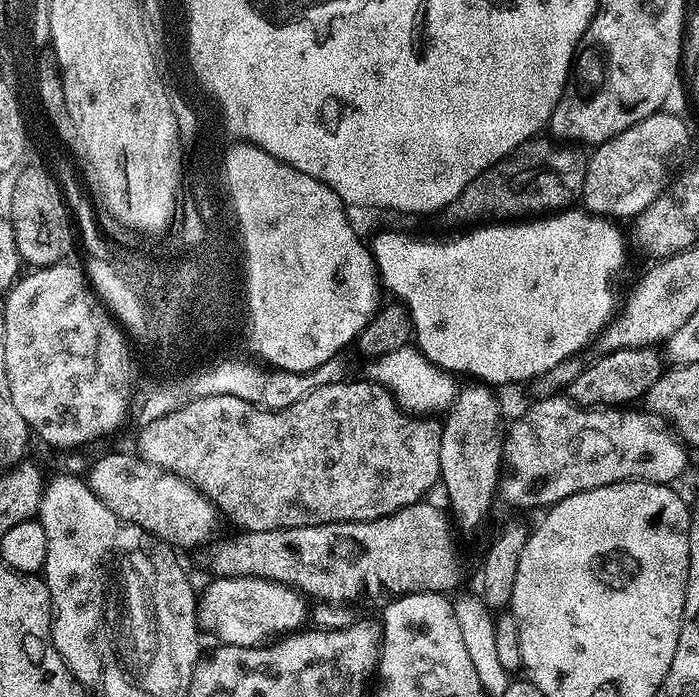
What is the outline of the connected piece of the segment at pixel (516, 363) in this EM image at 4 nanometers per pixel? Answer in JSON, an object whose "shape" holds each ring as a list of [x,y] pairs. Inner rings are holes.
{"shape":[[[565,210],[563,212],[558,212],[555,214],[549,214],[547,216],[542,216],[539,218],[528,218],[523,222],[488,222],[483,226],[473,227],[471,230],[464,230],[461,236],[456,236],[453,240],[419,240],[416,236],[407,236],[404,232],[384,232],[380,237],[377,238],[376,241],[371,241],[370,247],[372,250],[372,259],[376,261],[376,266],[378,269],[379,279],[382,281],[383,287],[385,289],[388,288],[393,292],[393,297],[401,298],[410,311],[410,315],[412,318],[412,327],[414,329],[414,340],[418,345],[420,352],[423,353],[428,360],[437,364],[438,367],[443,368],[444,371],[450,372],[453,374],[461,374],[460,372],[466,372],[468,374],[472,374],[474,378],[483,380],[487,385],[497,386],[496,384],[520,384],[525,380],[525,382],[531,382],[536,379],[537,376],[540,376],[543,372],[548,372],[554,366],[561,363],[561,361],[569,359],[573,357],[576,352],[580,351],[592,338],[599,337],[600,333],[604,331],[605,325],[608,324],[608,321],[612,319],[614,315],[614,307],[612,308],[612,288],[608,283],[612,280],[612,275],[615,274],[616,271],[619,270],[620,267],[624,264],[624,240],[626,244],[626,236],[619,232],[618,229],[615,228],[613,221],[611,219],[602,217],[602,216],[594,216],[591,212],[587,210],[579,210],[580,212],[576,212],[577,210]]]}

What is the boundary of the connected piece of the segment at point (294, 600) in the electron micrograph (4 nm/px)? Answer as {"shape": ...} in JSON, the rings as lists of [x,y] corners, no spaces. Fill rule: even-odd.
{"shape":[[[222,576],[209,581],[195,601],[195,614],[199,627],[217,636],[220,644],[255,647],[303,625],[305,597],[287,584],[257,576]]]}

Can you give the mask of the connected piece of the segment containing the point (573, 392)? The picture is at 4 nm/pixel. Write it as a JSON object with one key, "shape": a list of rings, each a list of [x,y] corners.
{"shape":[[[655,347],[620,348],[617,352],[597,355],[593,364],[585,363],[580,373],[571,380],[566,389],[569,400],[581,408],[602,408],[605,406],[628,406],[639,398],[647,397],[650,386],[658,382],[662,371],[660,356]]]}

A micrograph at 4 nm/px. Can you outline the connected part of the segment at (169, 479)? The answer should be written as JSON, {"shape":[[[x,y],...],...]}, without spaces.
{"shape":[[[108,452],[105,456],[98,457],[93,462],[88,476],[86,475],[86,483],[107,508],[114,510],[118,519],[138,526],[145,534],[151,534],[157,540],[164,540],[177,549],[192,548],[195,544],[202,543],[216,528],[216,507],[190,481],[178,478],[178,474],[154,462],[143,460],[139,454],[132,453],[131,456],[128,452]]]}

